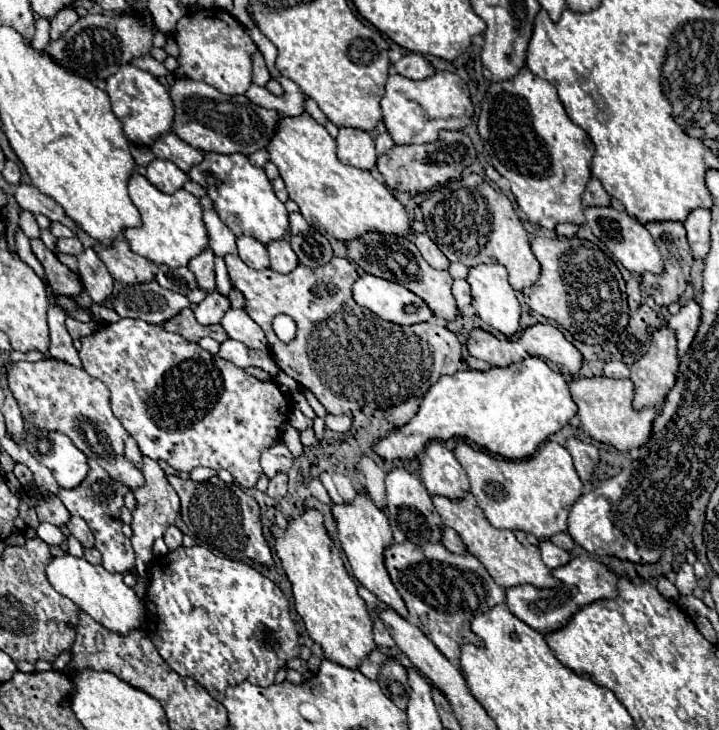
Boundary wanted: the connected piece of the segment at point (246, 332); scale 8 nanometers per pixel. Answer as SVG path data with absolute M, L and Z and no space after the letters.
M230 308L222 318L222 326L230 338L246 344L248 348L256 348L256 350L264 350L264 352L268 350L264 330L244 310Z

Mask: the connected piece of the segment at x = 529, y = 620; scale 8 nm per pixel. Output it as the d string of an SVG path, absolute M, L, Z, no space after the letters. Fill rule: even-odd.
M586 554L572 558L566 566L554 568L554 578L558 578L560 584L554 586L554 588L548 588L548 590L538 590L538 588L530 586L530 584L514 586L514 588L506 590L506 606L508 606L508 610L518 620L522 620L530 628L538 630L540 634L550 634L550 632L556 632L556 630L564 628L574 612L578 612L580 608L584 608L584 606L588 606L588 604L592 604L596 600L602 600L602 598L612 600L612 598L618 596L618 592L616 592L618 576L612 574L608 570L608 566L596 562L594 558L590 558Z

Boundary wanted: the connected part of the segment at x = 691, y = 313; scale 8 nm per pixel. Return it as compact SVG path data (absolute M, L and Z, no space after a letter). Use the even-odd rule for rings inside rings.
M688 302L676 316L668 318L668 328L674 330L676 340L678 340L678 354L682 356L688 346L692 344L696 330L700 324L700 304L698 302Z

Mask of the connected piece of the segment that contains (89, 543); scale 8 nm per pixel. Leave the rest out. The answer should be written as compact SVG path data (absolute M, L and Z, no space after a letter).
M72 516L72 518L66 522L66 526L68 526L70 534L76 536L84 548L92 548L92 546L94 546L92 530L88 528L88 524L86 524L80 516Z

